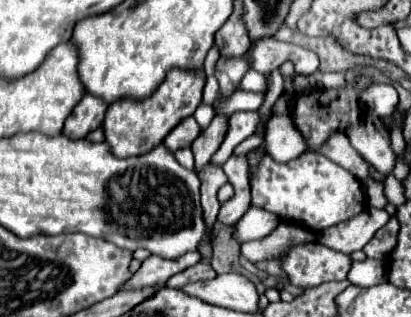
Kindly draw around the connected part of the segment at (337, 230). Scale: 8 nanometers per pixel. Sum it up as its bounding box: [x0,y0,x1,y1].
[318,207,390,253]

